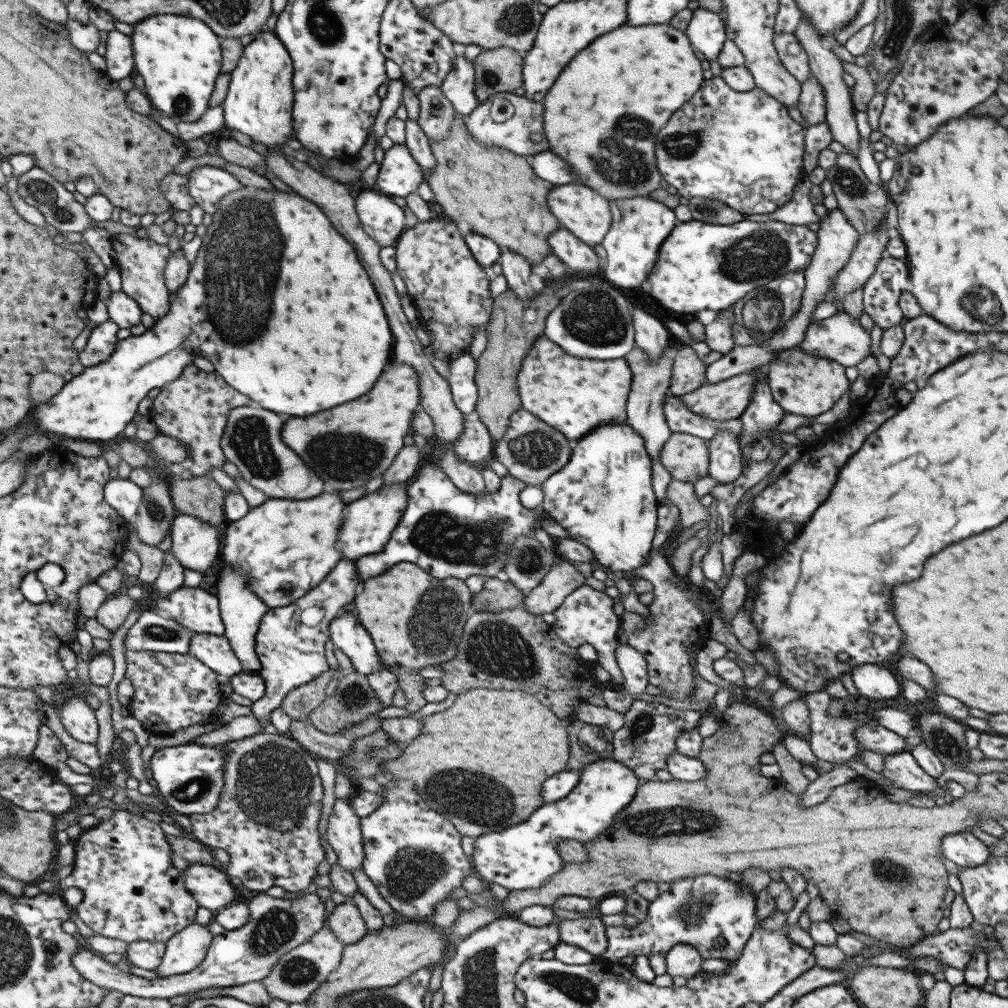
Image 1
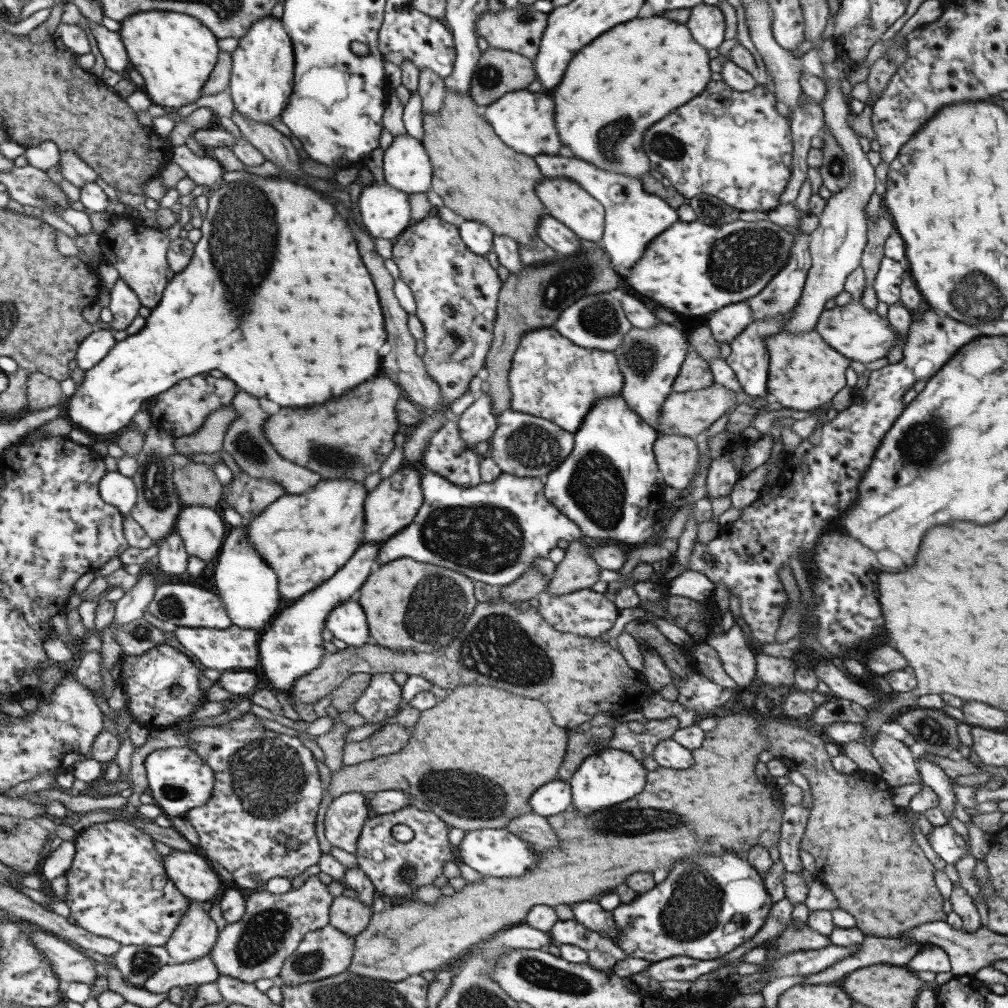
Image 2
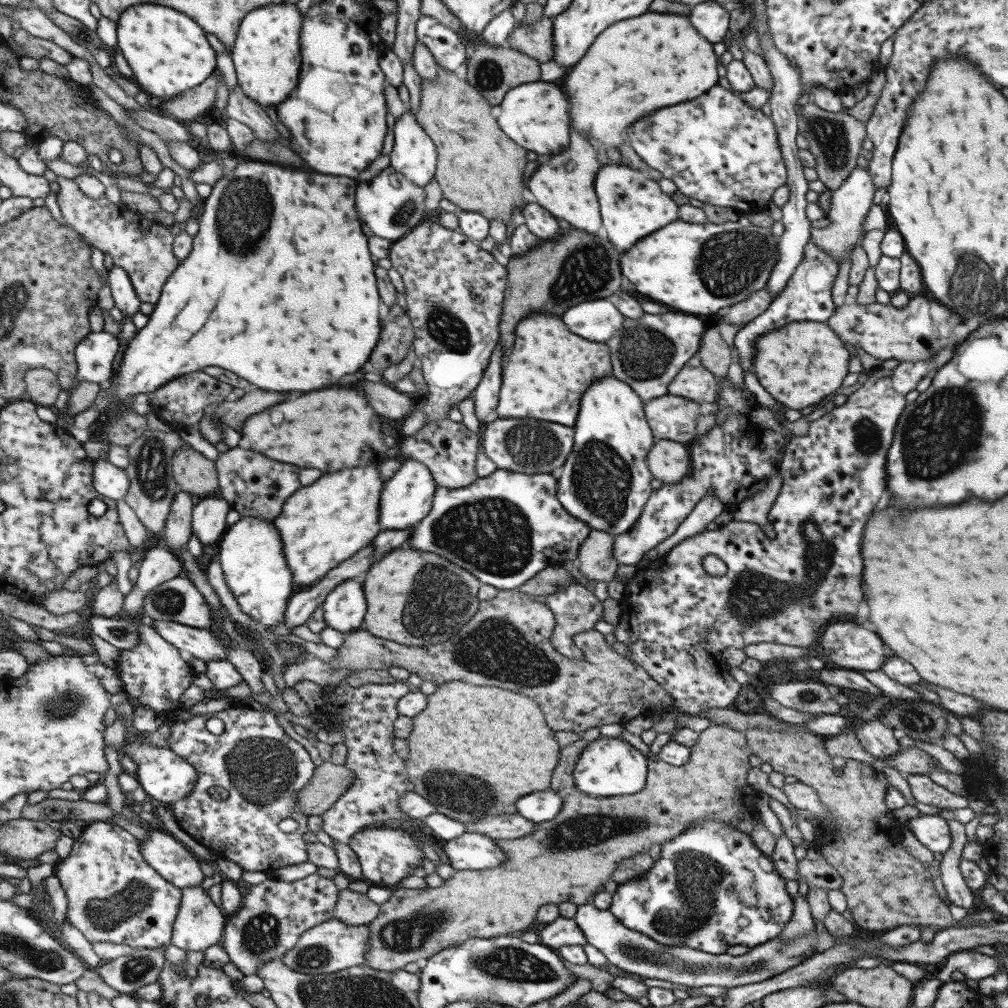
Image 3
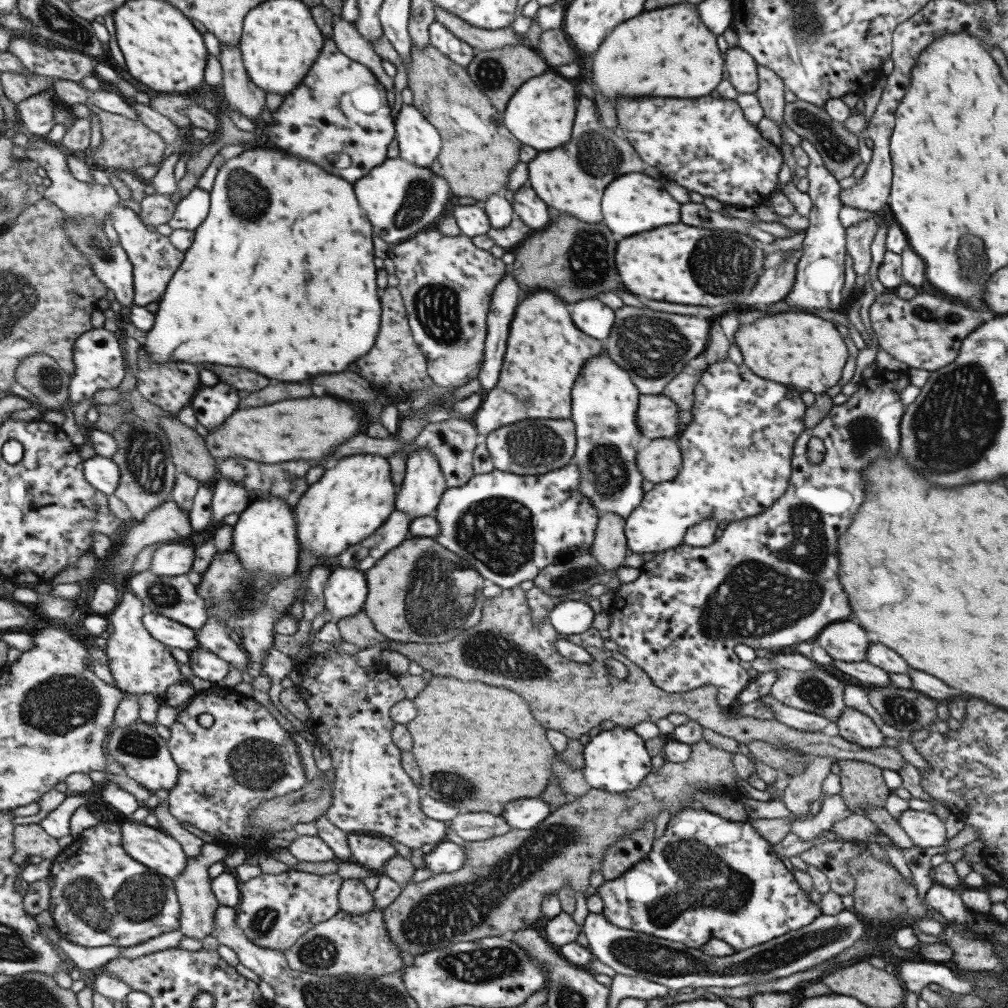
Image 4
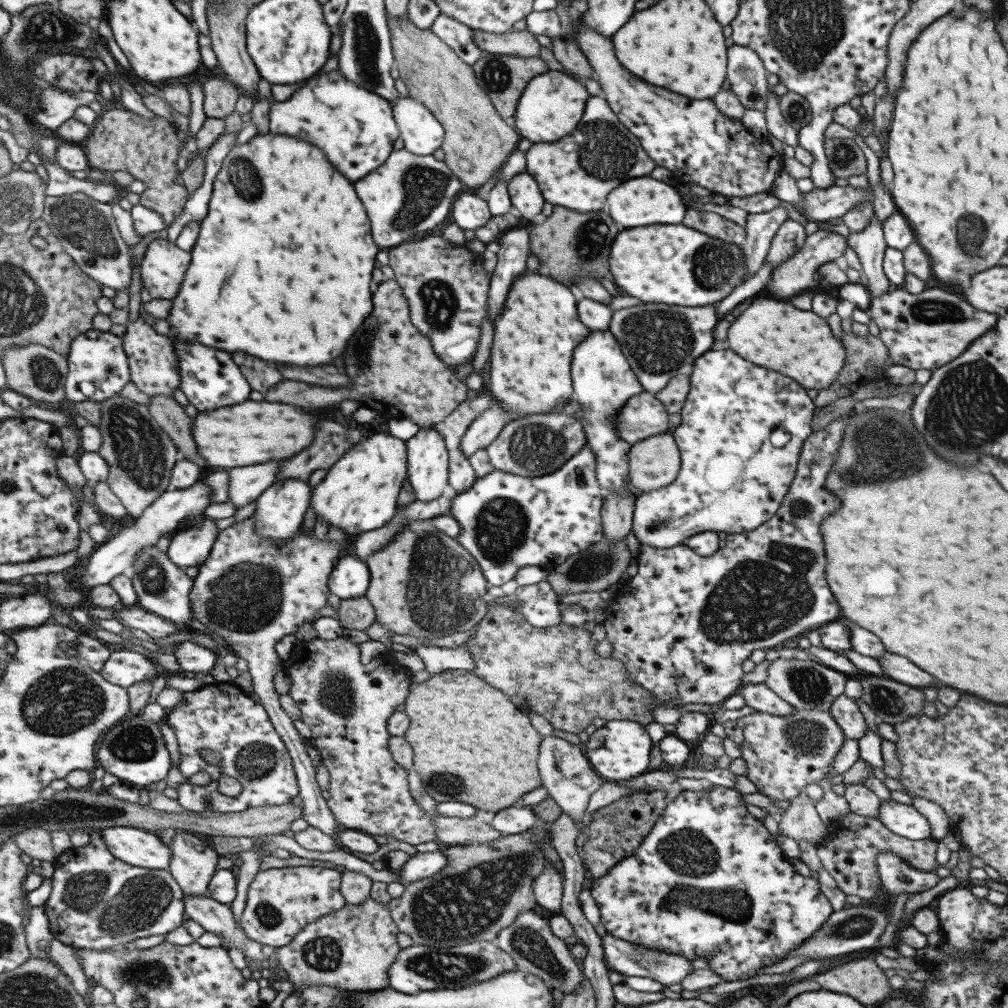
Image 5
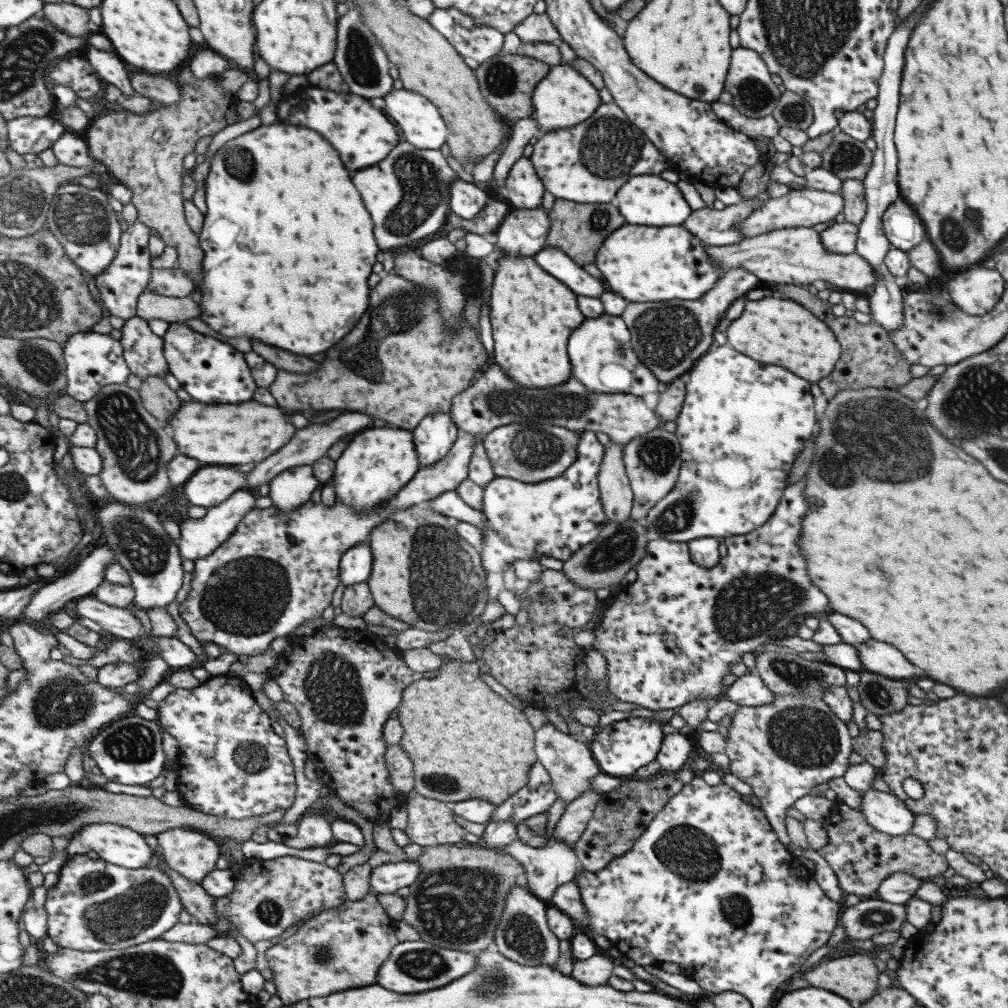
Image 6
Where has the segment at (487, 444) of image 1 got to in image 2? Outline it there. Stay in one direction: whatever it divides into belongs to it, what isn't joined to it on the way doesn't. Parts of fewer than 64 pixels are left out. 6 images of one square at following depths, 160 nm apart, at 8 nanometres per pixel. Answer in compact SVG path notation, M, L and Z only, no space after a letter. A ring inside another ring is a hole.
M481 393L459 415L457 430L459 438L465 442L467 448L475 450L479 442L487 442L496 427L496 417L492 413L491 397L487 393Z

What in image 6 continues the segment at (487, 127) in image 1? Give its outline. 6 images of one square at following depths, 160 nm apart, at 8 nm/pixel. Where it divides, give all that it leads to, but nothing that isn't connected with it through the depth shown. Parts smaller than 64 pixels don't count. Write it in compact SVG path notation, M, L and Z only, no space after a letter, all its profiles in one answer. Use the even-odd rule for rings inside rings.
M563 62L552 65L545 78L539 78L531 93L534 111L529 117L533 117L538 122L541 134L548 130L579 124L589 118L601 104L597 91L598 89L571 65Z

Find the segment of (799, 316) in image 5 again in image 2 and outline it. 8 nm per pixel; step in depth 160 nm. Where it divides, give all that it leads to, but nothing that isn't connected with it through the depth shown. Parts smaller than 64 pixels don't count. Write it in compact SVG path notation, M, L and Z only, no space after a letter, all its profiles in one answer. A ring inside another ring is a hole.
M815 330L803 334L775 334L761 339L768 354L766 392L782 407L813 410L829 402L845 386L844 372L849 360L819 338Z

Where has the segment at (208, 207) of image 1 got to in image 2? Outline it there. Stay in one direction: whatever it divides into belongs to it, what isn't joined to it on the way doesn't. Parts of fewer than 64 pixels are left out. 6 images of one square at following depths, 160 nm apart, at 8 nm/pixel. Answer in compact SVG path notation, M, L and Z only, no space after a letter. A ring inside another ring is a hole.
M177 145L172 148L170 162L175 163L187 178L193 180L195 186L211 186L211 190L220 185L222 168L217 161L210 157L198 157L186 145Z

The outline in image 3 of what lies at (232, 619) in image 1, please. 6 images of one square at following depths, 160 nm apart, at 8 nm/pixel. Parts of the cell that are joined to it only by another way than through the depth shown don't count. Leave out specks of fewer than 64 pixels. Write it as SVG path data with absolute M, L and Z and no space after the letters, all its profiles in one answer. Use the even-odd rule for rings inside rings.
M252 516L240 517L227 527L218 542L218 553L225 585L237 601L241 612L263 626L284 623L284 612L292 596L291 572L282 542L271 521Z

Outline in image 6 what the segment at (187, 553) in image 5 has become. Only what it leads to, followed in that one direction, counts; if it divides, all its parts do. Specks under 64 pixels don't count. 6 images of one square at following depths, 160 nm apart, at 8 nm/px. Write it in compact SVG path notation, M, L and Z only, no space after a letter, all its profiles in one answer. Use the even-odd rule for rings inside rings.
M239 489L230 494L223 502L206 508L206 513L199 519L187 518L180 522L180 536L176 545L182 560L194 561L196 558L205 558L235 530L239 521L253 509L257 495L247 489Z

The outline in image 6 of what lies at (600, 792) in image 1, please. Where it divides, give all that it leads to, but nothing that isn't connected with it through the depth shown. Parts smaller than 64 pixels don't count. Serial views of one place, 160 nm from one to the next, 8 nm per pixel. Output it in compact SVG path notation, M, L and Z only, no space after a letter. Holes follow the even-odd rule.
M638 714L605 725L599 733L593 735L593 739L587 745L601 773L629 779L637 768L655 760L664 735L662 723ZM392 861L388 864L381 864L370 869L369 886L370 892L374 894L395 893L401 887L408 887L419 874L419 865L413 861Z

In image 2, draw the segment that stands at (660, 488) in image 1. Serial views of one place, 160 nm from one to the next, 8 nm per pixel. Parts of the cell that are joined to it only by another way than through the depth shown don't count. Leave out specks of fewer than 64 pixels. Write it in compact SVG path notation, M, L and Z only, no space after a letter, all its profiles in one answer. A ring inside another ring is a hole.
M657 322L649 330L631 328L623 334L623 342L612 352L617 360L619 373L623 377L623 386L620 394L627 406L634 410L649 426L657 432L656 424L662 402L672 392L672 382L679 374L681 364L687 352L685 328L683 324L663 324Z

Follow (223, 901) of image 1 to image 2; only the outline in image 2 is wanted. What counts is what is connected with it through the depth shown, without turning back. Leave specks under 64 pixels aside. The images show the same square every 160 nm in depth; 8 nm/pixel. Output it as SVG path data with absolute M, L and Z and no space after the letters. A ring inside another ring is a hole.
M171 849L162 858L167 878L191 902L211 902L217 895L221 896L225 885L202 856Z

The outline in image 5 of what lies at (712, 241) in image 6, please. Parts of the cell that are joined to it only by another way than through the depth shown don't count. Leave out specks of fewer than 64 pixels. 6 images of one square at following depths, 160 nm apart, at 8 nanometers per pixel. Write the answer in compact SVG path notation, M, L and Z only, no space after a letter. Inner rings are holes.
M687 210L683 218L683 226L737 246L740 246L745 238L745 231L742 227L709 211Z

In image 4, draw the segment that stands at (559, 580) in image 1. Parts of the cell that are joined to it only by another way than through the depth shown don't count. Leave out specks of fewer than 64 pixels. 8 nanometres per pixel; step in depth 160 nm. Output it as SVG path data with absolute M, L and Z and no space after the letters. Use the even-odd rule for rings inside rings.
M615 513L599 514L596 529L594 530L594 539L588 552L592 554L592 557L595 557L595 560L606 571L610 572L624 564L623 559L629 554L624 535L624 518Z

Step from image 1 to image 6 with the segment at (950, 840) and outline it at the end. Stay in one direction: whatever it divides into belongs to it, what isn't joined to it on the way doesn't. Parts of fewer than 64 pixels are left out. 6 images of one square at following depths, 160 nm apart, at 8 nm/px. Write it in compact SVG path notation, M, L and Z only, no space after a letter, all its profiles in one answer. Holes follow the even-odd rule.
M867 790L861 796L859 812L867 825L891 836L910 834L914 815L895 796L887 792Z

